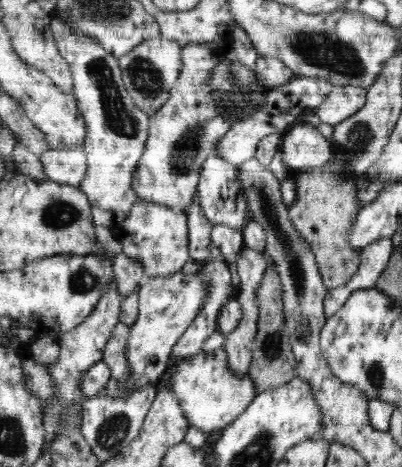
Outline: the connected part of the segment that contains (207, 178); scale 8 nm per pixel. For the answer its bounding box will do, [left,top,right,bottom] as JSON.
[196,155,249,230]

